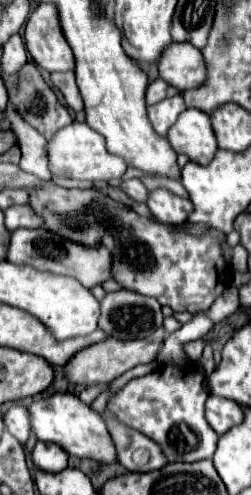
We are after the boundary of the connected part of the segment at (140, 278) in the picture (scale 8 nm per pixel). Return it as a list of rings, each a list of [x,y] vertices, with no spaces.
[[[46,182],[42,190],[30,192],[30,206],[36,214],[44,216],[46,228],[68,236],[70,240],[84,242],[84,244],[104,244],[114,254],[114,280],[120,282],[124,288],[134,290],[144,296],[156,298],[162,306],[170,306],[174,312],[206,312],[212,302],[226,290],[228,280],[228,264],[224,262],[220,240],[224,238],[222,232],[212,230],[208,236],[196,238],[184,232],[172,232],[170,226],[160,222],[150,222],[144,216],[138,216],[130,206],[122,202],[114,202],[110,196],[98,192],[98,190],[66,190],[58,188],[54,182]]]

